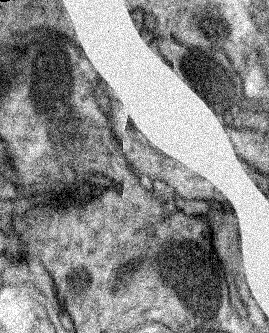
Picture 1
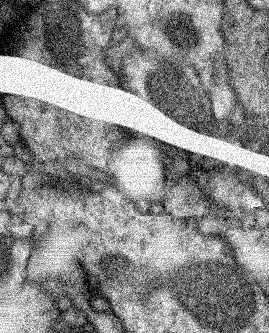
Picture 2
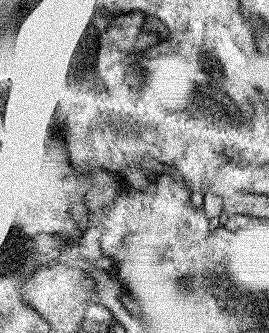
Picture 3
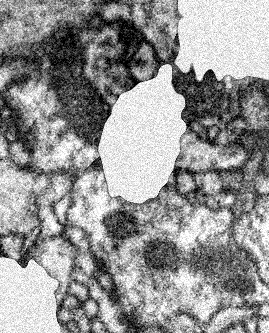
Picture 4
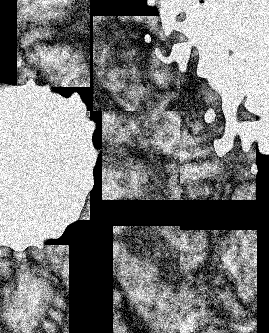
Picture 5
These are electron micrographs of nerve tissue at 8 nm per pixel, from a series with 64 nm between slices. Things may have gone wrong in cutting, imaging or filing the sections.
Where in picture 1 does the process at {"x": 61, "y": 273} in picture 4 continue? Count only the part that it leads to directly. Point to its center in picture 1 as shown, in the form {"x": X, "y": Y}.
{"x": 14, "y": 310}

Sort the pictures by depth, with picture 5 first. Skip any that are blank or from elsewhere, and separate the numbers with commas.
5, 4, 3, 1, 2

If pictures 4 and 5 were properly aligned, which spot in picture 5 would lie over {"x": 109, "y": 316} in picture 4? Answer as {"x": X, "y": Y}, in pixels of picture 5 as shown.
{"x": 122, "y": 332}

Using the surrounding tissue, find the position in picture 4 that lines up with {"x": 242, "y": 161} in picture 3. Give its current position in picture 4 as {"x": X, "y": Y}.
{"x": 210, "y": 137}

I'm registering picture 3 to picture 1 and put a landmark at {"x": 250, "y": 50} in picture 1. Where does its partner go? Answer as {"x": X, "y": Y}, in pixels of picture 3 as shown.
{"x": 249, "y": 87}

